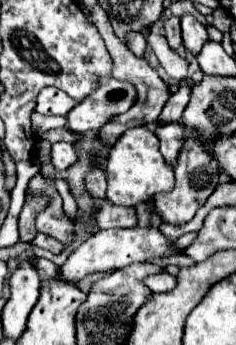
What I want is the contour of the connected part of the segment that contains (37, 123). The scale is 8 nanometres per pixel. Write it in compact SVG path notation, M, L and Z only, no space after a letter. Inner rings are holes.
M32 114L32 130L36 130L36 134L44 134L52 128L62 128L66 124L66 118L62 116L42 116L42 114Z

